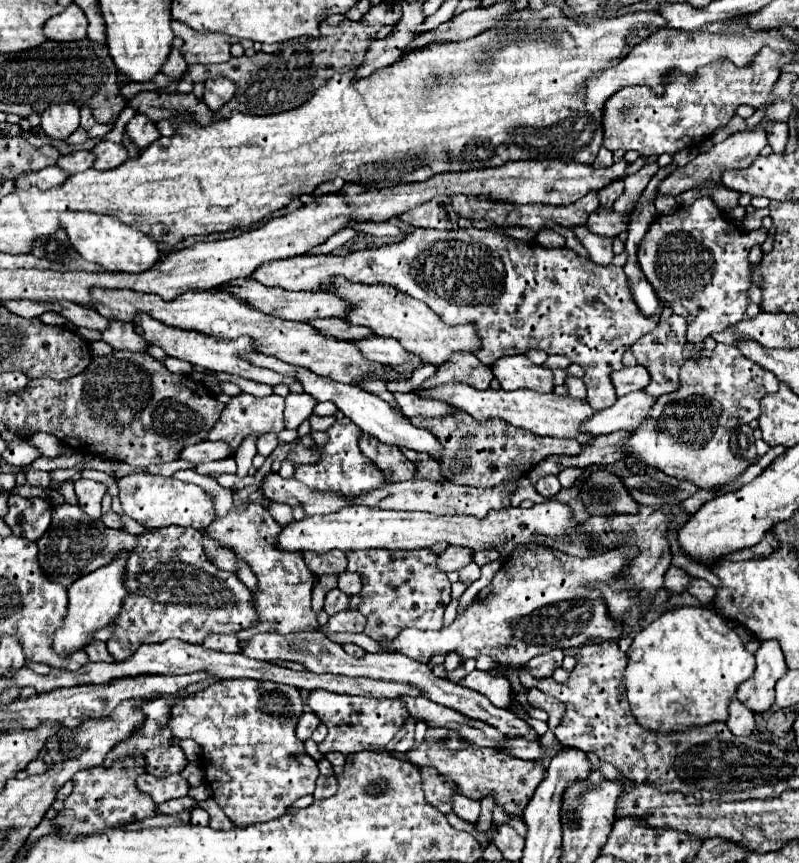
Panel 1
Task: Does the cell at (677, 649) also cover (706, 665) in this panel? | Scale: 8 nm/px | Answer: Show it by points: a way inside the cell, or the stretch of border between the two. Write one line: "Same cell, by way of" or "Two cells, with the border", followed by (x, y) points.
Same cell, by way of (692, 663)

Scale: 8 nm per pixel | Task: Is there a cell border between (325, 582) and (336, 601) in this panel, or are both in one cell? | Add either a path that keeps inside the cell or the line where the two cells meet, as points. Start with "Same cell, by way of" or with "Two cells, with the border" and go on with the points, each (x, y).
Two cells, with the border (323, 609), (325, 596), (331, 590), (337, 588)

